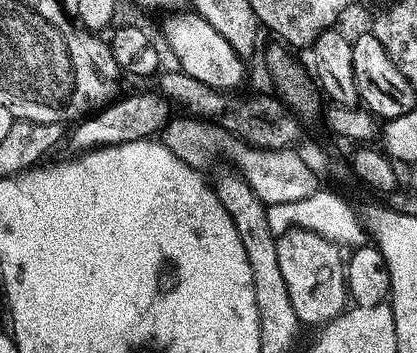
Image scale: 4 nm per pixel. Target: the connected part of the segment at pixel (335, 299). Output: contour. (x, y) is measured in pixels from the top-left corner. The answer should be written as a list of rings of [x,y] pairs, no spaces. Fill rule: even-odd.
[[[296,229],[280,236],[277,240],[280,272],[283,273],[284,284],[287,285],[288,296],[291,297],[292,308],[298,314],[298,321],[306,328],[324,328],[326,324],[333,323],[344,314],[350,306],[349,277],[347,274],[347,259],[342,248],[337,244],[319,237],[313,231],[298,231]]]

